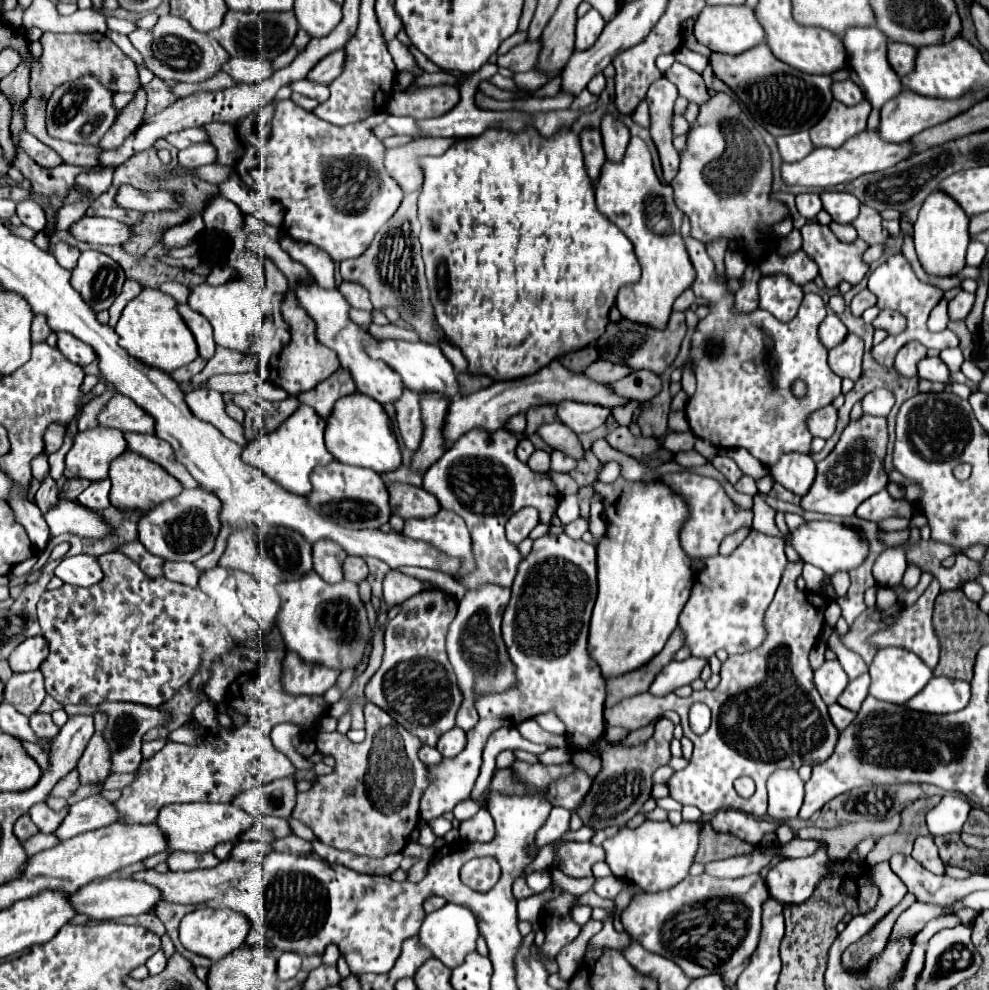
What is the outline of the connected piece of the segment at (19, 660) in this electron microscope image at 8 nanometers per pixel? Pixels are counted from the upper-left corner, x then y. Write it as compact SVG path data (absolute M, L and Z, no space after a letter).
M42 635L30 637L28 641L20 643L12 655L10 655L10 667L12 671L34 671L40 667L40 663L48 657L48 641L44 641Z

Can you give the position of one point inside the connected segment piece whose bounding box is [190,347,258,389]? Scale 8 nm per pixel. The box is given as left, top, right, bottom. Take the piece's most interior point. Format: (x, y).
(225, 361)

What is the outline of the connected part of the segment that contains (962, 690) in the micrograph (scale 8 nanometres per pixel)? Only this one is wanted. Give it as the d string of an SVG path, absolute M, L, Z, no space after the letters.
M934 677L922 693L912 697L906 705L924 713L954 713L970 703L970 683L962 679Z

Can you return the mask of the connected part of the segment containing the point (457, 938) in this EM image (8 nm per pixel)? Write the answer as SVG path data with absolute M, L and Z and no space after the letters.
M446 903L442 909L428 913L424 917L422 929L420 929L420 943L428 947L436 959L440 959L446 967L456 967L464 957L476 949L478 939L478 921L470 913L470 909L464 909L456 903Z

